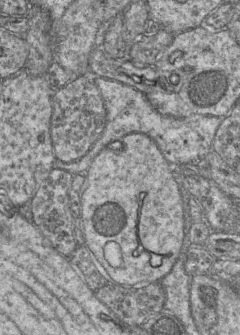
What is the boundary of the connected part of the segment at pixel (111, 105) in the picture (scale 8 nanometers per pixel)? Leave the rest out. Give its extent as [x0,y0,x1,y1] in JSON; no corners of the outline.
[54,76,224,175]

